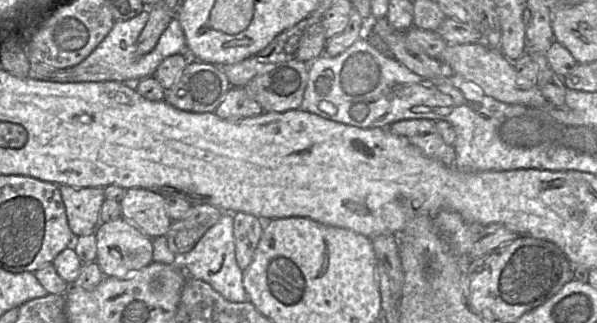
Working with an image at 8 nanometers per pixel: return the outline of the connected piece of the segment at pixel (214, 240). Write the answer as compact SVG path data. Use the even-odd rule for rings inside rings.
M224 213L199 240L196 246L186 254L176 256L168 247L165 236L152 239L153 261L168 265L180 265L187 275L203 280L230 302L247 302L248 295L243 286L244 271L237 264L235 254L233 214Z

